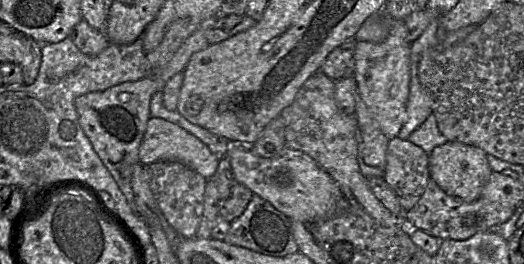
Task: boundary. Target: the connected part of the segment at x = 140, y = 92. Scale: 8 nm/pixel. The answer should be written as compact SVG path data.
M211 18L202 22L197 30L182 44L172 60L153 75L139 81L121 83L104 91L81 95L75 100L80 126L130 205L134 203L131 176L133 166L139 163L140 144L147 123L151 118L151 99L156 92L163 90L168 80L177 73L184 71L195 53L209 46L208 32L215 27L219 19L221 18Z

